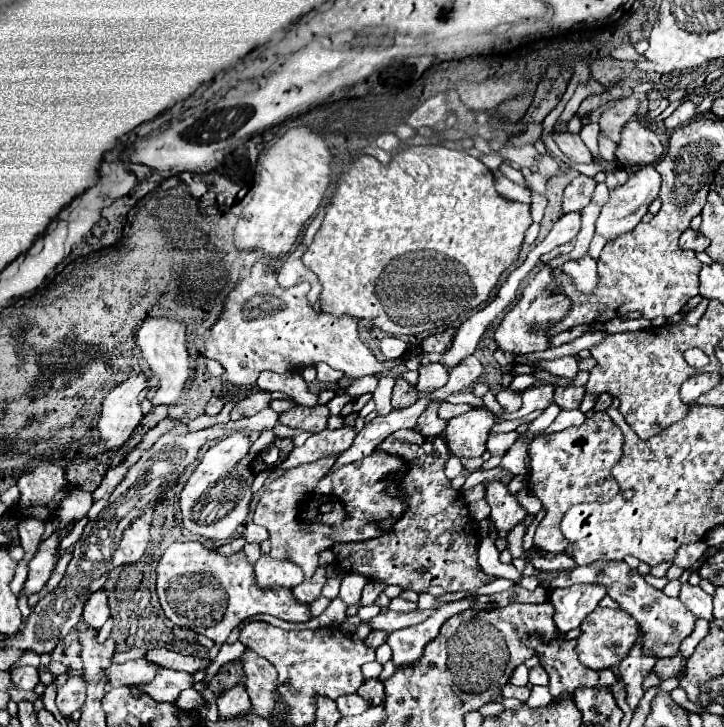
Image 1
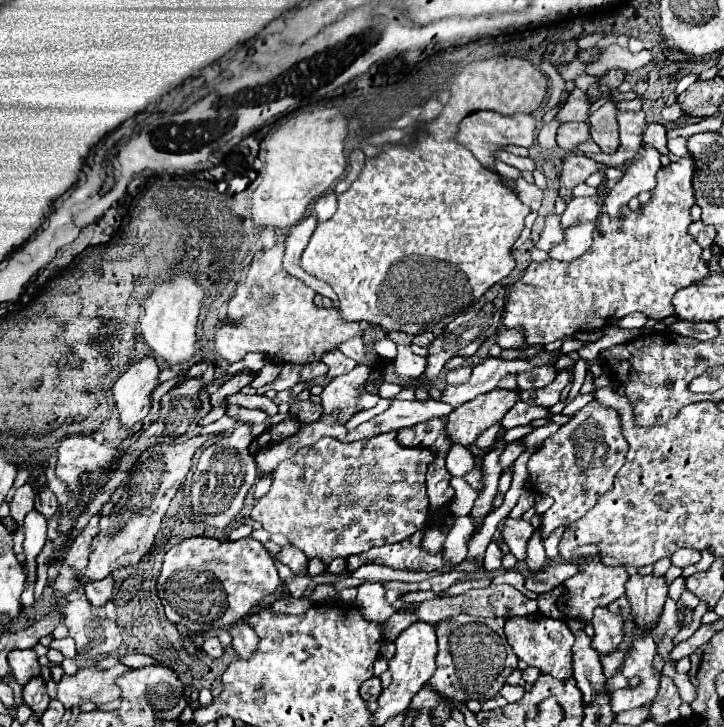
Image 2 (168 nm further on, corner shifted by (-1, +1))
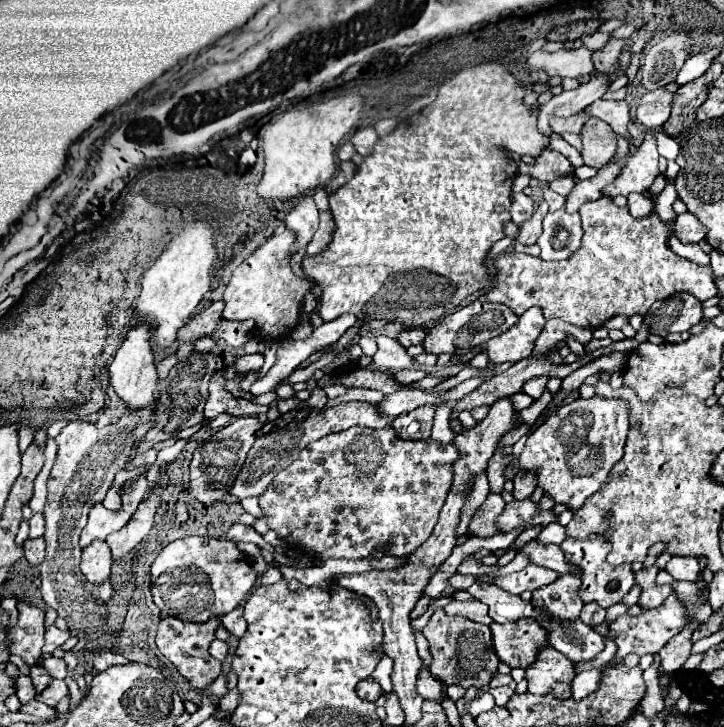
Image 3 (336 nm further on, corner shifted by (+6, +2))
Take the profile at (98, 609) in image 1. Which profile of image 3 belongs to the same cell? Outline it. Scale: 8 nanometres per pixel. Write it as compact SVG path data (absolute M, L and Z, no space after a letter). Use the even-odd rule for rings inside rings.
M95 541L83 549L81 557L81 573L93 585L101 585L109 579L111 571L111 553L105 541Z

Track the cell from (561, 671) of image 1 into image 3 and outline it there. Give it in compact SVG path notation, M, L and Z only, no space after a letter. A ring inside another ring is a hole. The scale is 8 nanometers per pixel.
M519 619L515 623L491 623L493 645L499 659L511 667L531 667L541 651L549 645L549 631L533 619Z

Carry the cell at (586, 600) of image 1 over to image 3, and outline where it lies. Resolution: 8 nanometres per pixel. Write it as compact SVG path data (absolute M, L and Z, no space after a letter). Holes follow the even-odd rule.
M593 535L591 539L585 541L575 541L575 539L565 539L561 543L561 549L565 553L567 563L577 565L579 573L577 577L581 579L581 589L579 589L579 597L583 599L583 603L599 603L603 609L619 603L623 599L623 595L635 585L635 573L631 571L631 567L611 567L605 557L611 551L611 547L607 547L605 539L599 539L599 535Z

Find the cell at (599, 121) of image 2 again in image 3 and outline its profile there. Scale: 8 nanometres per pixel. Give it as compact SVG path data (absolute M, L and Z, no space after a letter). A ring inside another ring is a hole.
M587 117L583 131L581 131L581 139L583 139L583 161L585 165L591 167L603 167L615 153L617 149L617 135L613 133L609 123L603 123L597 117Z

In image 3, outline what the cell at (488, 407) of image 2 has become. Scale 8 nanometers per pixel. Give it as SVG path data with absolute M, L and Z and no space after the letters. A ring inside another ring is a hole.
M545 355L521 359L511 369L495 375L493 379L485 381L481 387L477 387L469 395L465 395L461 401L457 401L453 411L461 413L461 411L473 411L483 405L491 407L495 401L519 393L523 383L535 375L549 375L549 377L563 379L563 377L571 375L575 369L577 369L575 365L553 365L551 361L545 359Z

